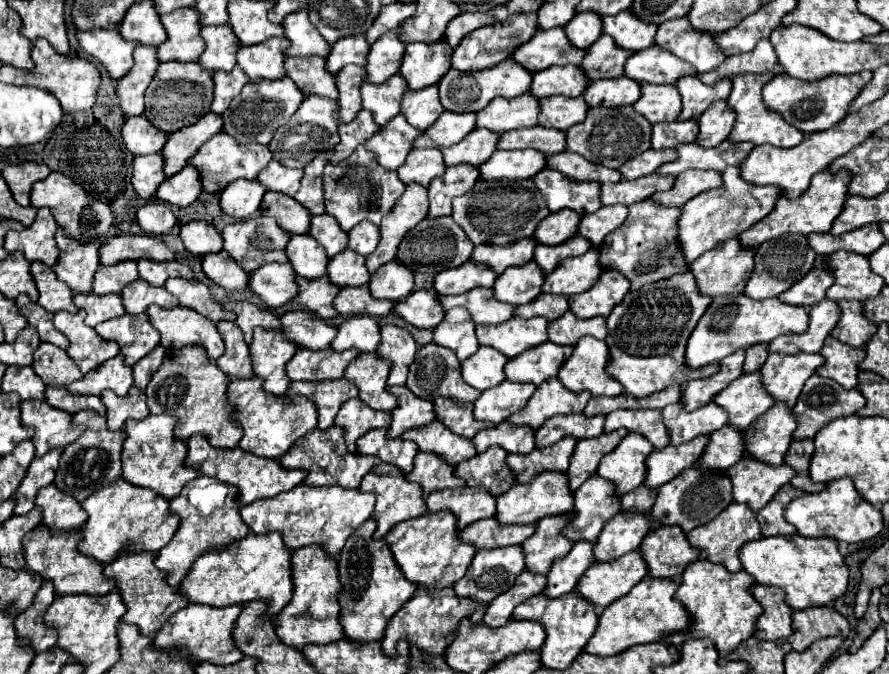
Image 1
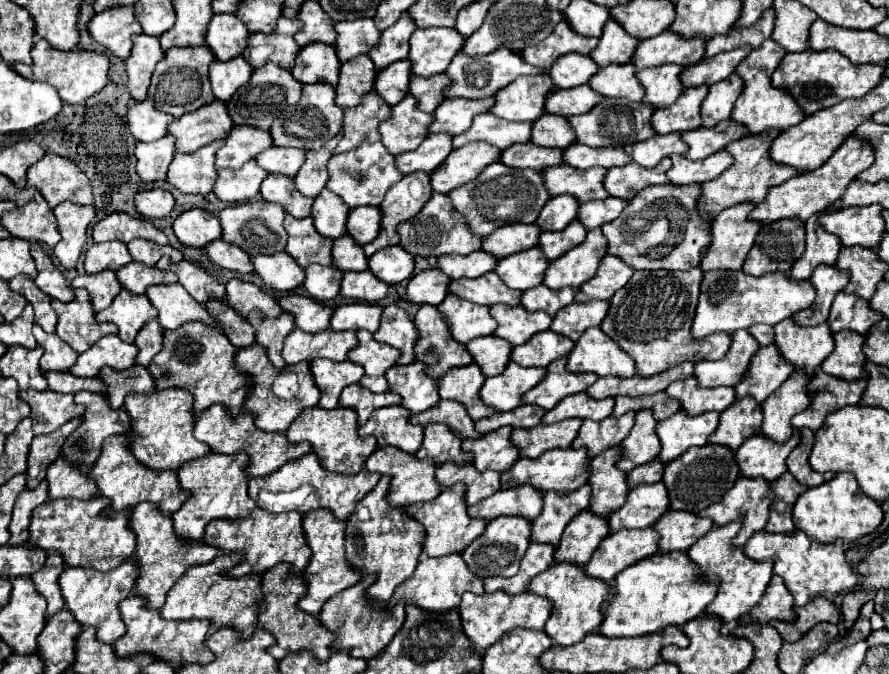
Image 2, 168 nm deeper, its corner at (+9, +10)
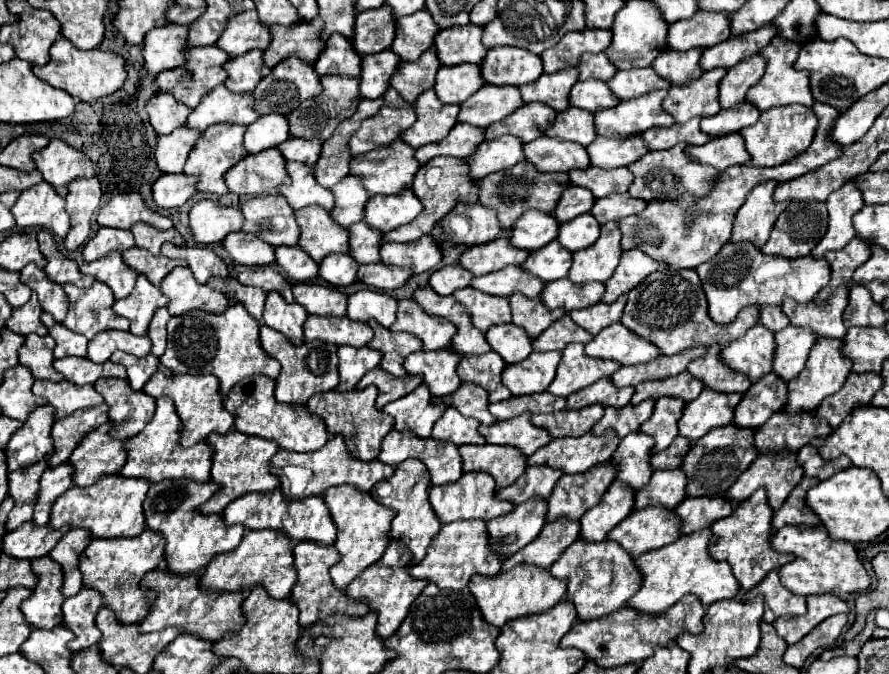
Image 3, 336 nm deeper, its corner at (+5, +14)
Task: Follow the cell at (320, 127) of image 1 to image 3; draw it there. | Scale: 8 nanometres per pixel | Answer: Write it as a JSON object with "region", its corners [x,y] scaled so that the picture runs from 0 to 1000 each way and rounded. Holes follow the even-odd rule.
{"region":[[[361,114],[361,126],[363,126],[363,138],[345,147],[339,153],[336,162],[332,162],[330,168],[323,171],[325,185],[327,185],[327,203],[345,203],[345,206],[361,206],[368,209],[372,203],[372,197],[377,194],[379,182],[395,174],[395,168],[399,168],[406,144],[404,144],[404,114]]]}

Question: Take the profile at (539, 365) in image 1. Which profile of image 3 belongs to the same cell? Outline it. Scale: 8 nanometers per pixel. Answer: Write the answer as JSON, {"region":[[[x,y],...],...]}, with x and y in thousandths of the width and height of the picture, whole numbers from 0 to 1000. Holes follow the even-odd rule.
{"region":[[[636,464],[629,476],[624,476],[624,482],[615,485],[606,500],[600,503],[600,518],[602,521],[633,521],[636,512],[645,509],[645,506],[654,506],[660,509],[665,506],[665,494],[660,494],[656,485],[647,482],[647,476],[642,476],[640,464]]]}

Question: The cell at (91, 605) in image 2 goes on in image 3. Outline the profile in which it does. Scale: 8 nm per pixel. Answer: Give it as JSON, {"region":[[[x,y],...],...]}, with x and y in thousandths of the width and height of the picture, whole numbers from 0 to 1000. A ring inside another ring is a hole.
{"region":[[[163,785],[152,800],[105,800],[96,820],[91,823],[89,844],[93,850],[93,868],[109,874],[116,883],[116,898],[127,904],[136,924],[156,924],[161,912],[165,912],[165,892],[161,874],[156,874],[156,859],[163,850],[179,841],[183,829],[186,803],[172,785]]]}

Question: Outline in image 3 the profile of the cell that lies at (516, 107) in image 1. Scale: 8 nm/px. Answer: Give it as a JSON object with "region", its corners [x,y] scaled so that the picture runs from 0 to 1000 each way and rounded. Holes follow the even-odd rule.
{"region":[[[649,99],[633,102],[633,105],[622,108],[622,111],[611,108],[604,120],[584,126],[584,135],[586,135],[591,153],[611,150],[627,165],[636,165],[642,159],[640,156],[640,135],[649,123],[649,114],[651,114]]]}

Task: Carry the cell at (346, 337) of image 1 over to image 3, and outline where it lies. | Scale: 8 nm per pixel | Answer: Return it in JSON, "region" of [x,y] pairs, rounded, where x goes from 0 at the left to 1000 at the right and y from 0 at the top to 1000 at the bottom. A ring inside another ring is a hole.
{"region":[[[408,429],[393,441],[393,458],[390,470],[395,476],[415,476],[424,473],[429,482],[440,485],[447,473],[447,444],[438,441],[429,432]]]}

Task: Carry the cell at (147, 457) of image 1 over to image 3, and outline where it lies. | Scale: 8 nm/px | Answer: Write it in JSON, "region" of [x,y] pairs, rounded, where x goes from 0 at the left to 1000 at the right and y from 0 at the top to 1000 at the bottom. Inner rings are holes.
{"region":[[[177,550],[161,574],[161,580],[170,589],[192,589],[197,595],[199,613],[206,625],[206,648],[204,648],[204,660],[215,663],[222,654],[231,651],[235,642],[244,639],[244,642],[255,642],[262,634],[262,616],[258,610],[253,610],[251,604],[251,586],[246,583],[246,562],[242,562],[240,556],[195,556],[195,559],[186,559],[181,550]]]}

